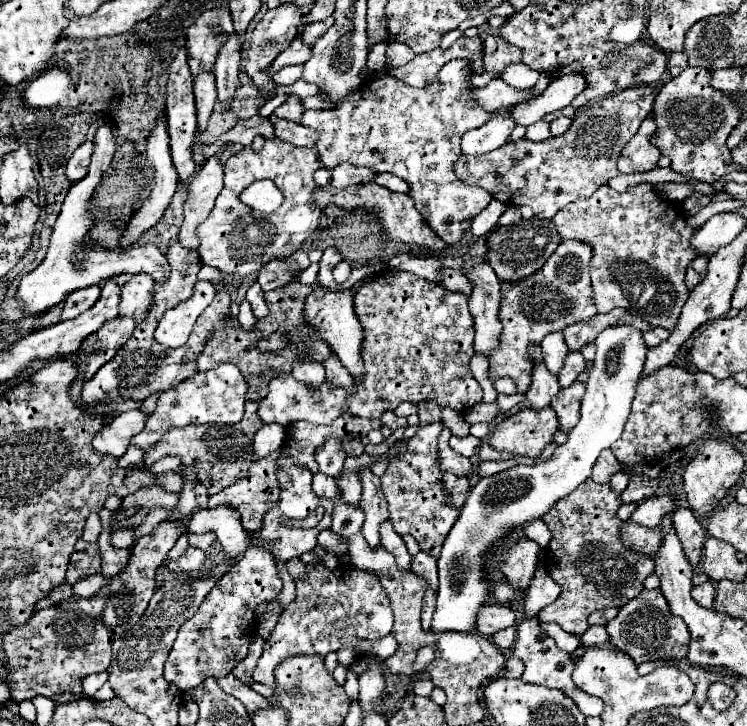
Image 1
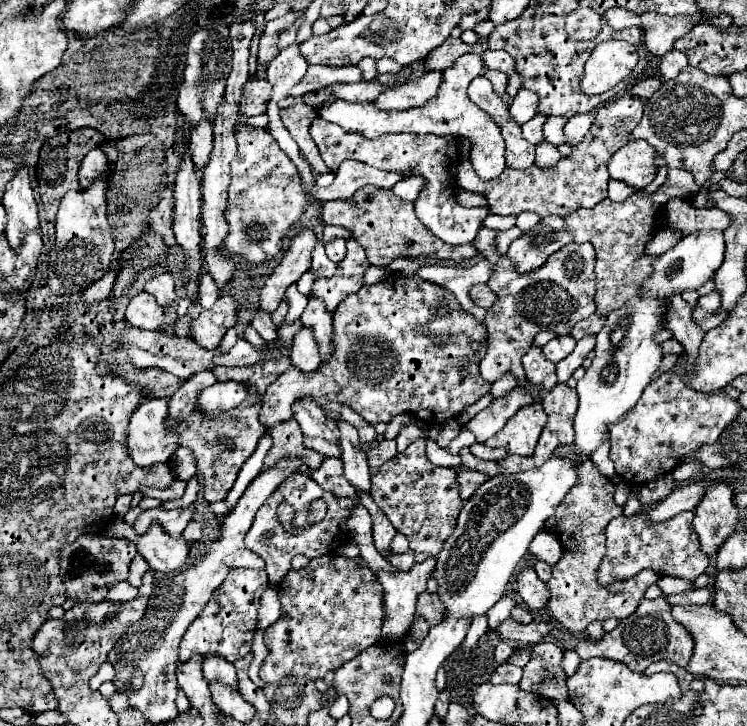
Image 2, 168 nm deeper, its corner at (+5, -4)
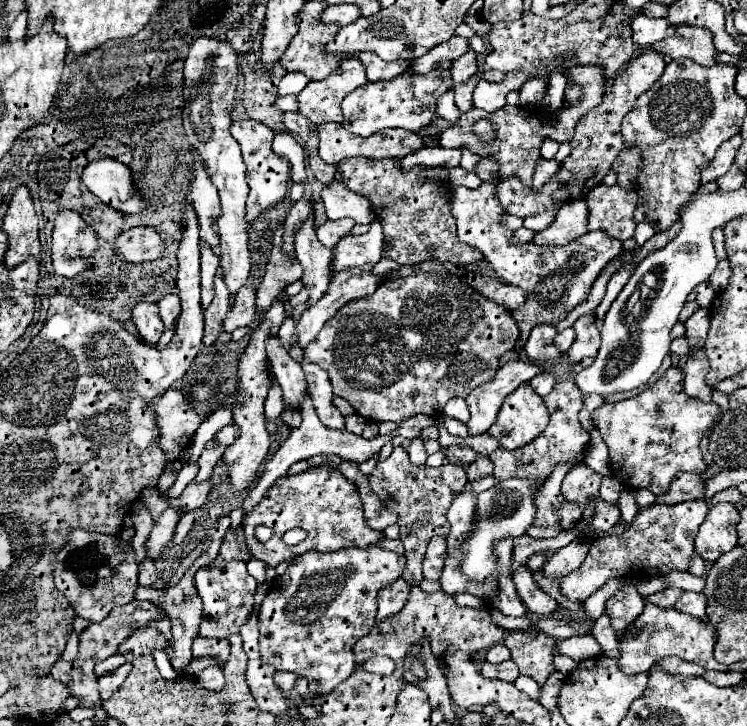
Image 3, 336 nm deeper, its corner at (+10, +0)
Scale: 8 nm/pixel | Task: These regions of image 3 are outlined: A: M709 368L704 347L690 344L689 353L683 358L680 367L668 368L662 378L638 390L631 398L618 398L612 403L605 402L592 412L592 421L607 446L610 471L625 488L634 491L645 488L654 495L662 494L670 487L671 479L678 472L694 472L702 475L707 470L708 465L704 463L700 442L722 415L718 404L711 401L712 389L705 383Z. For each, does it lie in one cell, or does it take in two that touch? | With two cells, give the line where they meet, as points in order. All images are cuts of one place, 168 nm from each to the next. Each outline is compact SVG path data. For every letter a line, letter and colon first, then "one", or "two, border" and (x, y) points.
A: two, border (680, 367), (682, 388), (693, 397), (710, 401)

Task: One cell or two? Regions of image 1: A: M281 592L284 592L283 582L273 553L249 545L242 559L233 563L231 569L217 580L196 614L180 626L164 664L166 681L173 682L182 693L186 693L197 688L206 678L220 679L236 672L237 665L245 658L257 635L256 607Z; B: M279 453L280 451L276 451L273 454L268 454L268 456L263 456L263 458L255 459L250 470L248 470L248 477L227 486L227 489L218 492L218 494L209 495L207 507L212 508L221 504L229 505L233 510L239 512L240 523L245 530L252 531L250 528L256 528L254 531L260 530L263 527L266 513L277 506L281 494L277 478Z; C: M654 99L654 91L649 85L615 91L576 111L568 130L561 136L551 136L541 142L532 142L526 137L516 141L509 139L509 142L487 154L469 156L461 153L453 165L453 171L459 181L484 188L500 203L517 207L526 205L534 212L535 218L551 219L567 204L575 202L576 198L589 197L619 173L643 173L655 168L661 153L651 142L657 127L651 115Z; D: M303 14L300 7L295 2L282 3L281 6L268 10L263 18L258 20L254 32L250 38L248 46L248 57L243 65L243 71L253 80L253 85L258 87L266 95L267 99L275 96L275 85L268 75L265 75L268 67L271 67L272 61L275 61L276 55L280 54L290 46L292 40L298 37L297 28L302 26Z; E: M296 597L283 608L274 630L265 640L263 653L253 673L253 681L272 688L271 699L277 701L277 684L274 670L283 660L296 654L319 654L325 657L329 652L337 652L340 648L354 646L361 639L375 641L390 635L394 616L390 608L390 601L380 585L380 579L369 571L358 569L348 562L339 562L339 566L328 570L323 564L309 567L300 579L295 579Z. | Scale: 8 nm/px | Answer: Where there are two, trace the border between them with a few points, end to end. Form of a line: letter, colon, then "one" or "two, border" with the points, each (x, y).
A: one
B: one
C: two, border (651, 115), (639, 125), (635, 134), (621, 150), (616, 161), (616, 167), (619, 172)
D: one
E: one

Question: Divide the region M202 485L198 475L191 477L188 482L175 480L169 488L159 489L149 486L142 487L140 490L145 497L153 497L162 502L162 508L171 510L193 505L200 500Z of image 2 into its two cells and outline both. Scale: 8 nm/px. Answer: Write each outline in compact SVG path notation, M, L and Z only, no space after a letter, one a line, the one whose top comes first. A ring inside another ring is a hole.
M198 475L191 477L188 480L185 493L178 500L165 501L162 504L162 508L165 510L171 510L174 508L182 508L193 505L197 500L200 500L202 485L200 485L200 479Z
M175 480L169 488L159 489L149 486L142 487L140 490L144 493L145 497L153 497L162 502L178 500L185 493L187 483L184 480Z

